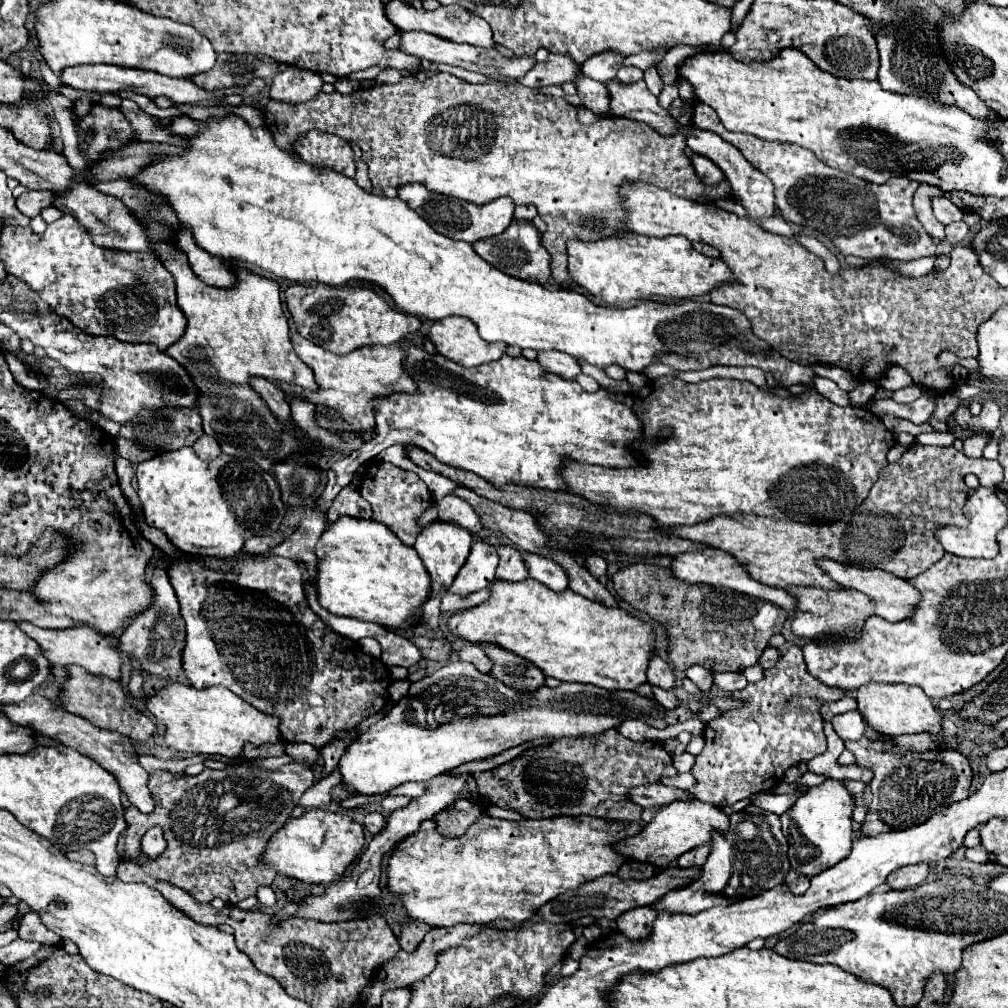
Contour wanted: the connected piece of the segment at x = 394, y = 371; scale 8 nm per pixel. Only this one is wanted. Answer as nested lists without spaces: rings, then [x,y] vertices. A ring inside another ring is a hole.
[[[293,334],[291,342],[295,346],[297,356],[313,370],[315,380],[319,384],[319,392],[307,392],[295,384],[283,388],[301,394],[305,400],[317,404],[317,406],[329,406],[337,410],[345,422],[351,424],[351,428],[357,434],[373,432],[375,430],[375,410],[373,410],[373,400],[381,396],[393,396],[393,394],[417,394],[417,384],[415,380],[403,370],[403,360],[407,358],[407,352],[399,344],[391,346],[381,346],[381,344],[369,344],[361,346],[345,356],[331,354],[317,344],[303,340],[303,336]]]

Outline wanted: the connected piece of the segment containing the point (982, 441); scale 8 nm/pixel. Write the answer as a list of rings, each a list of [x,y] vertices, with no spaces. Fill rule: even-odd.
[[[975,432],[975,436],[965,438],[965,448],[963,448],[965,456],[969,456],[969,458],[979,458],[981,456],[981,452],[983,452],[985,444],[991,440],[993,432],[983,432],[983,434],[987,434],[987,436],[981,436],[981,432]]]

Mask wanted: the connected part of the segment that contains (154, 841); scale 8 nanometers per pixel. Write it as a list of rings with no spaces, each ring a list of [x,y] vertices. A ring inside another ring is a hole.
[[[159,824],[153,826],[153,828],[149,828],[149,830],[145,832],[145,836],[141,838],[141,852],[143,852],[149,860],[161,856],[161,854],[165,852],[165,848],[167,848],[167,842],[165,842],[165,838],[163,838],[163,830],[161,830]]]

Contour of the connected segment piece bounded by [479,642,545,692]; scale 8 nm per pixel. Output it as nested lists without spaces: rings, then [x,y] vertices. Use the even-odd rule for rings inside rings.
[[[491,642],[479,644],[479,646],[493,662],[493,668],[489,670],[489,674],[493,678],[497,678],[499,682],[503,682],[515,690],[523,690],[523,692],[535,692],[541,686],[545,686],[545,674],[529,660],[525,660],[513,652],[507,652],[505,648],[491,644]]]

